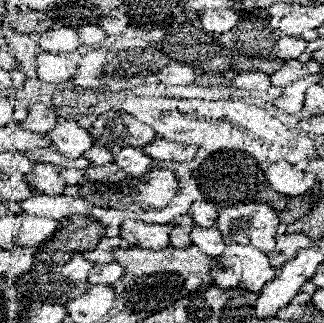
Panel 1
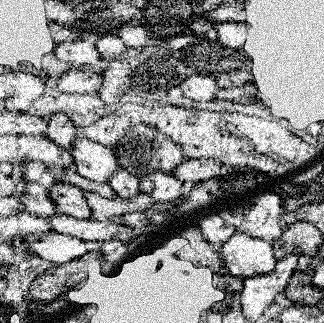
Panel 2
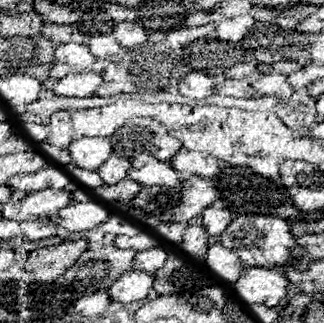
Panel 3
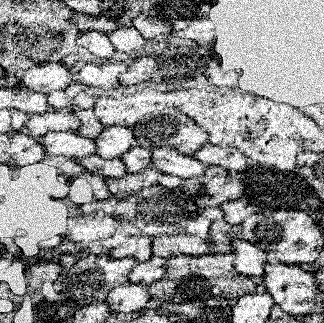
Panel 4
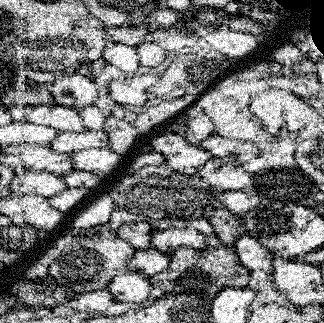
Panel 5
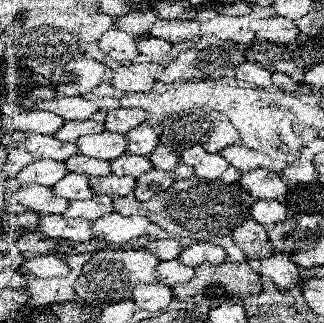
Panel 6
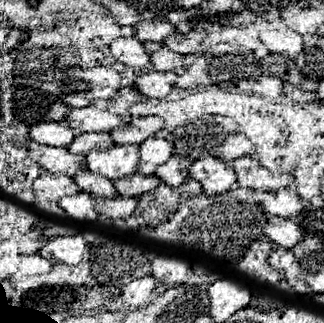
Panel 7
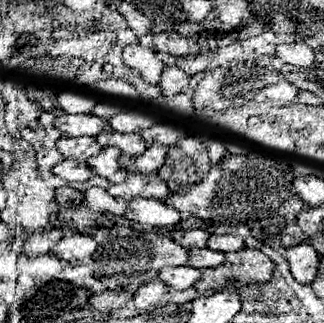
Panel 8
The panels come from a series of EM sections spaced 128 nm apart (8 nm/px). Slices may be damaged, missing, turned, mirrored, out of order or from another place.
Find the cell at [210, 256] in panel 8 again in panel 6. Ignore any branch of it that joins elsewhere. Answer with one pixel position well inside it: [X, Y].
[170, 273]

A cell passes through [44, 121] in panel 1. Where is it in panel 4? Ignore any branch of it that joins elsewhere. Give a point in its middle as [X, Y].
[90, 126]

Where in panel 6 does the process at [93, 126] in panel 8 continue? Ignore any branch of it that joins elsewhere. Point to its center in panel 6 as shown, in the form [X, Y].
[41, 147]

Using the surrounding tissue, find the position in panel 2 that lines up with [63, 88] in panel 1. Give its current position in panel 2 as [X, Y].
[68, 98]

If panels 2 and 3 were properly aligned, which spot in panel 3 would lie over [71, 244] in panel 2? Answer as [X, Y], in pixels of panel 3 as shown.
[73, 213]

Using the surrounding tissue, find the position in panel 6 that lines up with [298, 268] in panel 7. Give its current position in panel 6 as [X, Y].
[305, 247]

